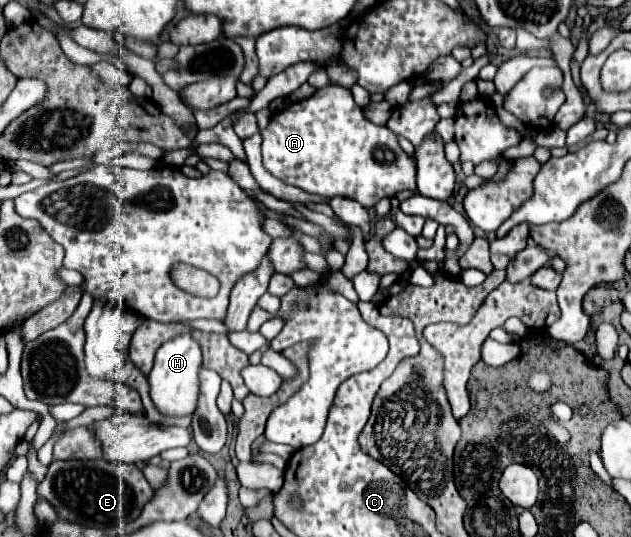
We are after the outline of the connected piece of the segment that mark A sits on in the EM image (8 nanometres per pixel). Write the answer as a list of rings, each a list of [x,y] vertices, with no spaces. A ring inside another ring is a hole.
[[[325,87],[315,91],[309,99],[273,115],[261,135],[265,169],[307,193],[327,199],[343,195],[369,209],[397,191],[415,191],[415,159],[399,147],[397,137],[387,127],[373,125],[363,117],[349,89]]]

